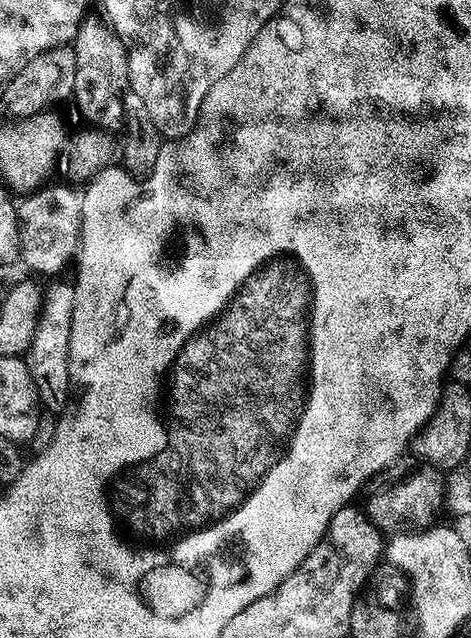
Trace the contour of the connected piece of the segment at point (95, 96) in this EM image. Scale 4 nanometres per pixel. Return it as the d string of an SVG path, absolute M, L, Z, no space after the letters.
M86 18L81 21L81 28L77 31L71 47L77 67L72 103L77 103L82 118L92 127L102 130L120 129L125 118L121 98L129 88L127 54L123 42L113 33L104 19Z

